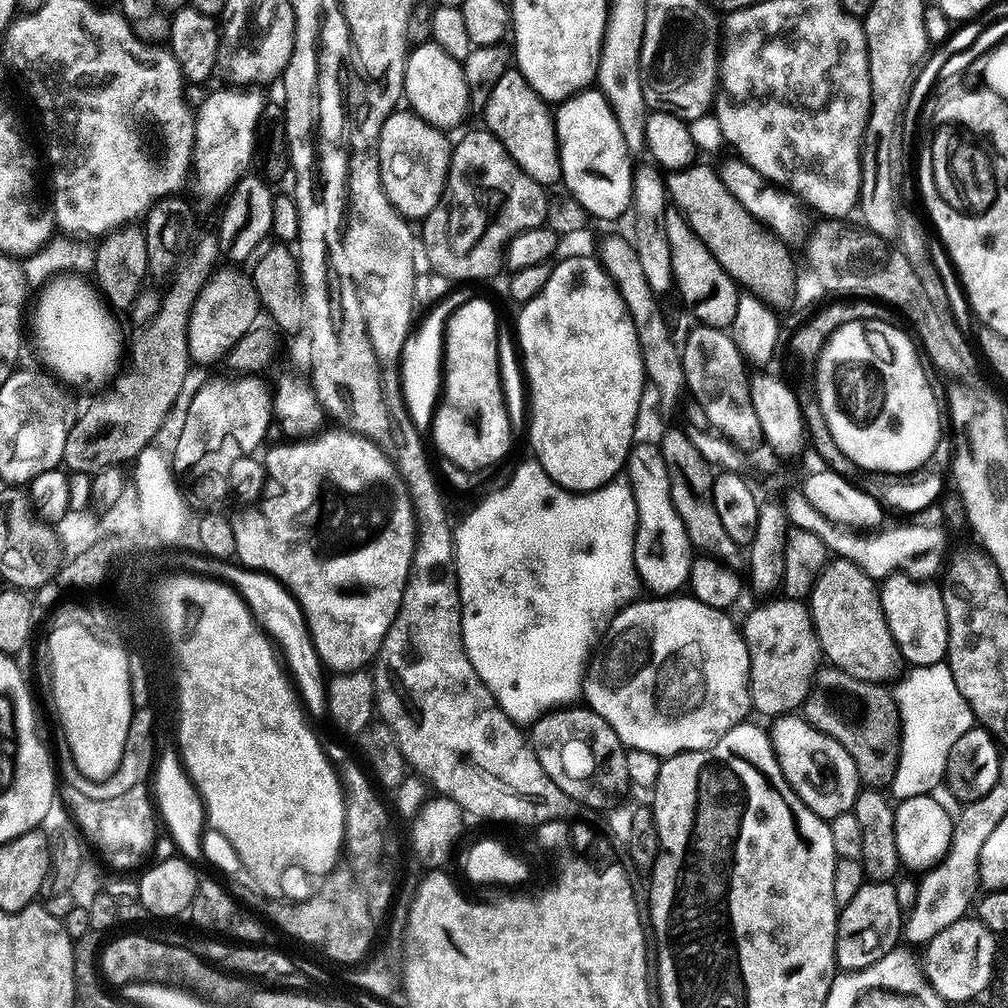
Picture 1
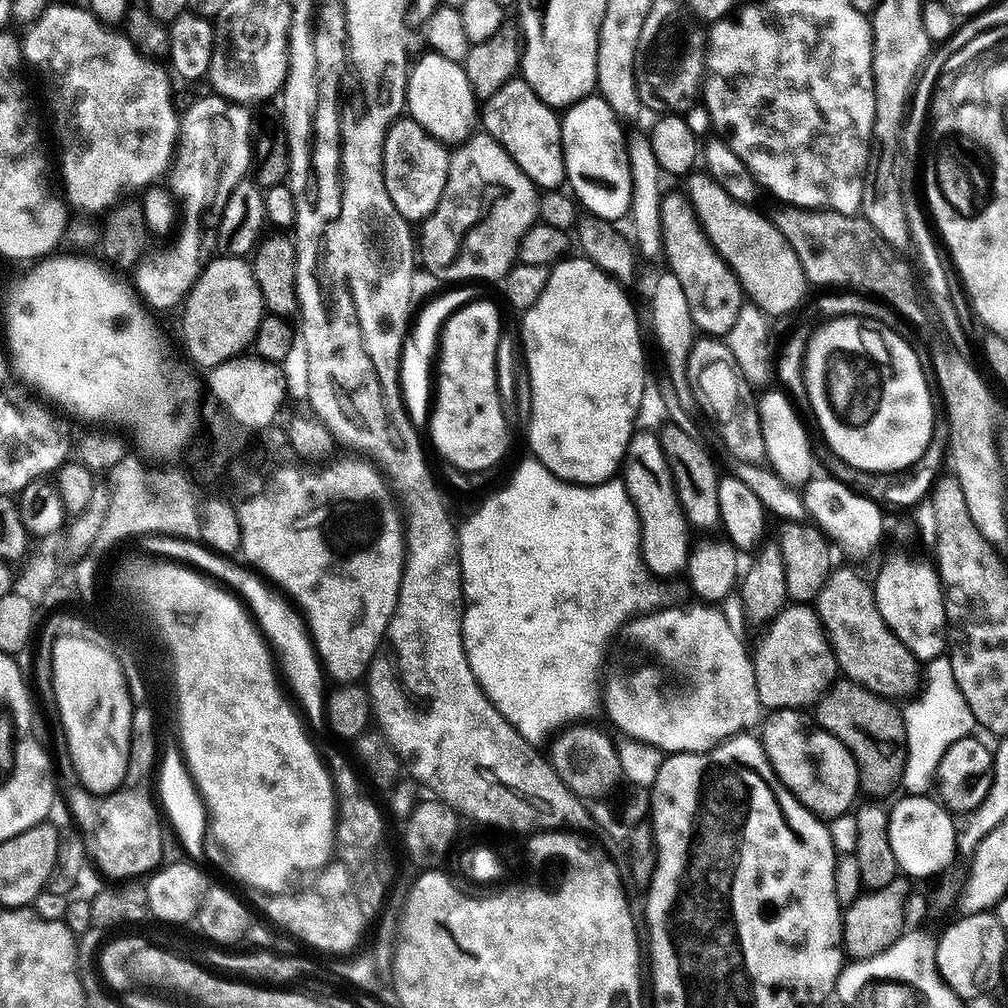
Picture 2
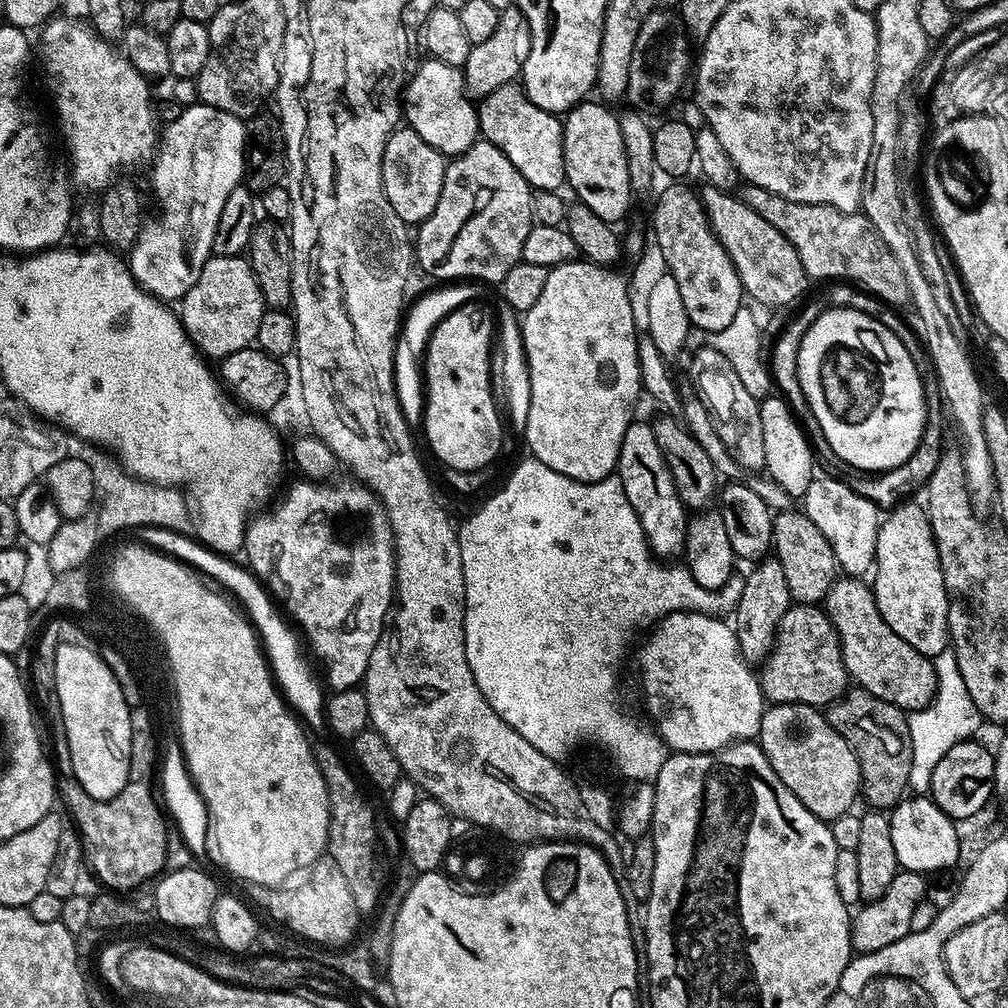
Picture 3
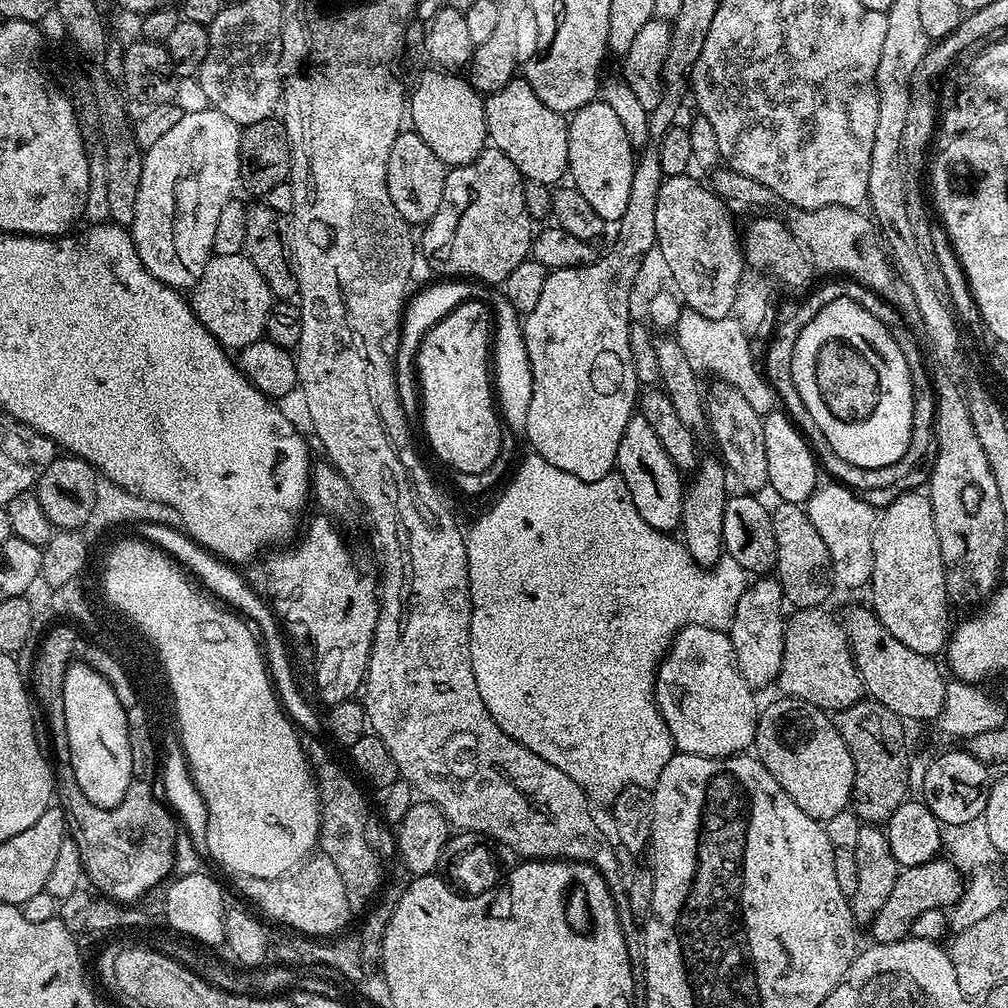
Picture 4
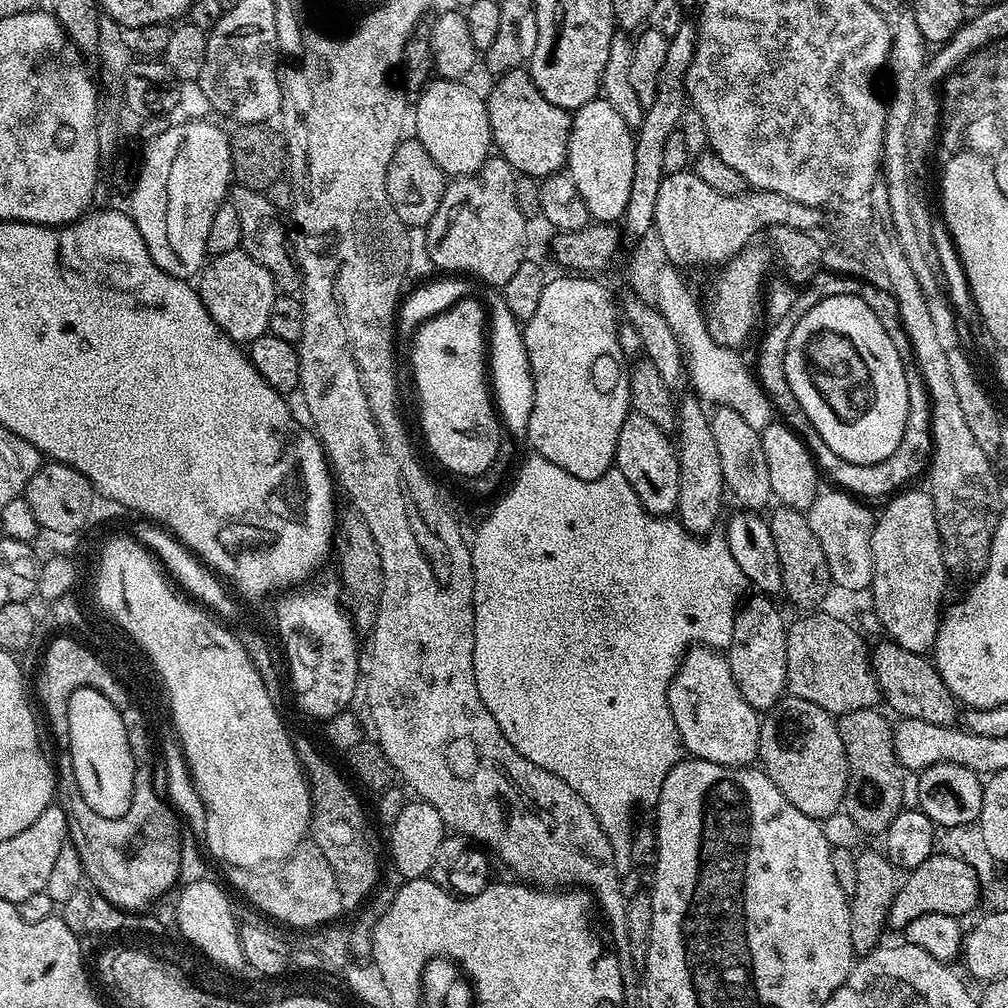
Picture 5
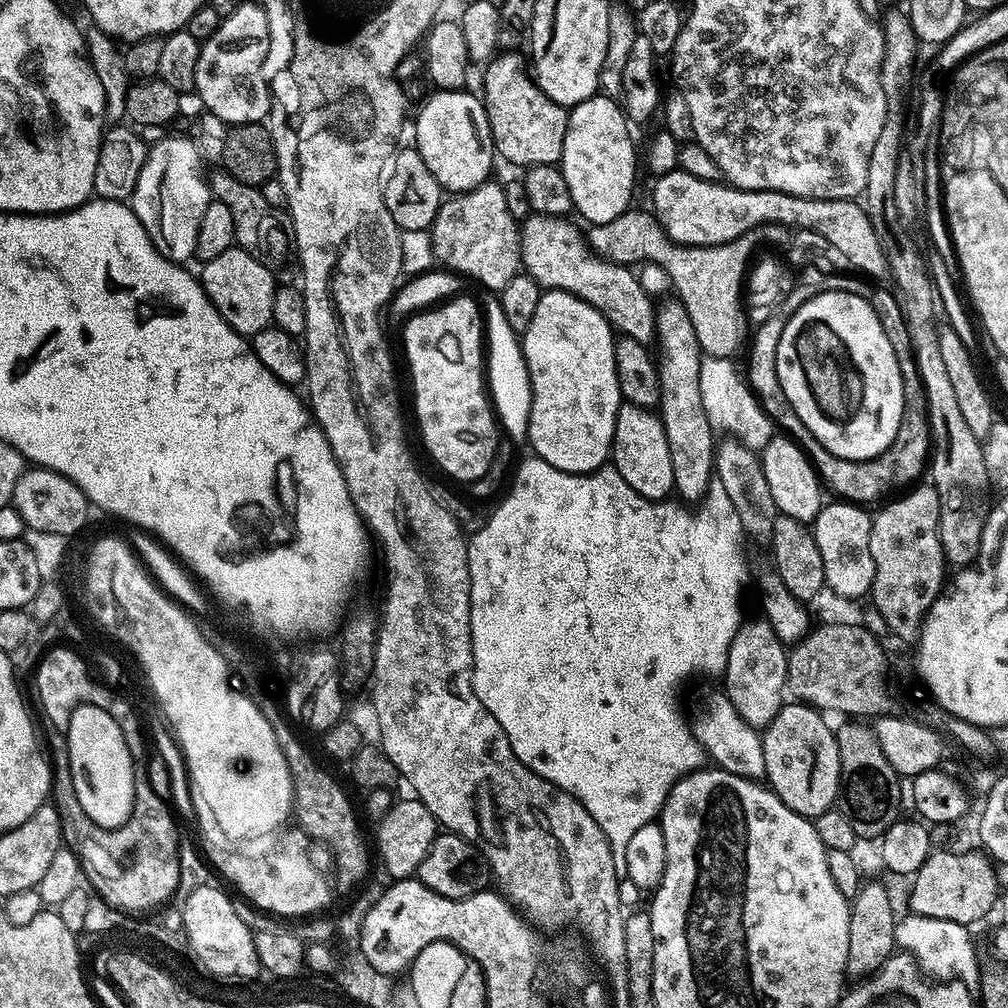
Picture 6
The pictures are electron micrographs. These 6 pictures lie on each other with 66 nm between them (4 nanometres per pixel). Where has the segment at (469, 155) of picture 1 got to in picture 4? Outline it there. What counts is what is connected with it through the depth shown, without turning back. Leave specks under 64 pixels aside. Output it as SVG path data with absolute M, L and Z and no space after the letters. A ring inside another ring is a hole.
M491 146L485 147L480 156L469 164L457 164L455 167L458 170L456 176L468 178L478 196L456 232L450 260L446 260L443 275L448 278L473 276L488 284L503 285L506 274L510 274L518 262L529 259L532 250L534 221L526 210L525 179L514 162L506 158L506 154Z

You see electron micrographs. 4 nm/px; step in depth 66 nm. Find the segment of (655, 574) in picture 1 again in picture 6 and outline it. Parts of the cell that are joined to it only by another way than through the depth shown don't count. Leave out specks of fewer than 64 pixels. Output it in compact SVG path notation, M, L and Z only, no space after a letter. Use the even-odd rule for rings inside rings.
M627 402L621 403L614 426L611 463L642 494L642 498L667 500L673 495L674 466L670 462L670 442L666 438L664 424L651 408L643 408Z

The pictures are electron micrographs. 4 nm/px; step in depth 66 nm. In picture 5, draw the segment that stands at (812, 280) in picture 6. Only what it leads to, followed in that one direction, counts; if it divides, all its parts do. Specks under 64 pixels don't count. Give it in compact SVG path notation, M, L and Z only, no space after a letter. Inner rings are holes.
M811 290L801 291L792 309L783 318L768 324L769 328L765 330L764 337L760 340L760 349L756 352L756 364L754 363L754 375L759 380L762 390L770 398L773 409L778 410L779 419L804 441L804 445L812 453L813 460L819 457L817 449L820 447L821 435L818 434L818 430L814 430L814 426L806 418L806 410L798 406L798 398L794 398L794 390L790 390L790 382L787 381L786 376L786 346L790 342L790 334L794 334L794 326L798 326L800 319L818 303L818 298L821 297L813 294Z

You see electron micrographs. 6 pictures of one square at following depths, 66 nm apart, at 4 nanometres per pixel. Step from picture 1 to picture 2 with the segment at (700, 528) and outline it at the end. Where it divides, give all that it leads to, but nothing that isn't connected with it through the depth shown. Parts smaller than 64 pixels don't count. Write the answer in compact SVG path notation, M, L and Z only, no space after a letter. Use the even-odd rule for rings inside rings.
M672 423L664 424L658 435L662 454L666 454L666 462L670 466L670 474L676 487L676 497L689 525L693 529L717 527L720 524L720 511L716 485L720 483L722 476L721 473L716 473L716 464L712 461L711 454L703 448L700 440L690 438L690 434L685 434L681 427Z

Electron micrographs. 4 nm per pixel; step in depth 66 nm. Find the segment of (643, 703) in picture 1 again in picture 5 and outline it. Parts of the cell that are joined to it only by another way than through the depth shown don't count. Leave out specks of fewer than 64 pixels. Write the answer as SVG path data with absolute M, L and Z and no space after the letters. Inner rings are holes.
M693 646L680 662L676 677L668 687L668 705L680 735L680 743L688 748L697 760L714 762L731 768L747 768L757 763L760 755L761 713L757 712L742 698L734 682L734 674L728 665L728 657L723 651L707 646Z

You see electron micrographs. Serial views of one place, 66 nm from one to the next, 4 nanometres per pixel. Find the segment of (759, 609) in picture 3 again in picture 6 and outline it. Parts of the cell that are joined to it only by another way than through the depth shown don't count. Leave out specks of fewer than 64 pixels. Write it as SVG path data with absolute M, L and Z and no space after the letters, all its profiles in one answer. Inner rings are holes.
M763 618L745 619L738 634L734 634L734 642L730 642L728 661L722 673L722 688L751 728L767 728L770 722L774 722L774 714L778 714L785 703L788 654L789 649L778 638L778 634L774 634L774 626L770 626L770 622Z

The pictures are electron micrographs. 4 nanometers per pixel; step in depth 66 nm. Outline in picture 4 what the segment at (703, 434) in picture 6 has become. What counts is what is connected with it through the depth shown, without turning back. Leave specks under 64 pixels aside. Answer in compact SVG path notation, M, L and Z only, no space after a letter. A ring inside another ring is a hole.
M704 458L696 465L696 471L691 480L684 493L679 531L682 533L684 547L694 558L694 562L702 568L709 569L720 560L721 556L725 555L722 518L724 517L724 507L730 495L730 489L728 489L730 476L725 465L719 459L708 460L708 458Z

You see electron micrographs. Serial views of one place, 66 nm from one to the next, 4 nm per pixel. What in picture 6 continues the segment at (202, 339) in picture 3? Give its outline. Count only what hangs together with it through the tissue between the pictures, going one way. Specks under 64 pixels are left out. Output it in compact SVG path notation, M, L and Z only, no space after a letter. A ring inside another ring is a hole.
M233 246L218 254L218 258L207 261L203 267L198 272L198 279L210 302L214 302L218 314L226 318L226 322L235 332L250 338L272 324L272 307L278 281L268 265L251 256L244 248Z

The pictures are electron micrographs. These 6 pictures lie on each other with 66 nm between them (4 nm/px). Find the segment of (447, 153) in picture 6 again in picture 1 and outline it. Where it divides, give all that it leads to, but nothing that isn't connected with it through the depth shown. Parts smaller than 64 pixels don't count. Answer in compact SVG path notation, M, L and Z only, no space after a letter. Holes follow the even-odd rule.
M431 42L420 44L417 48L415 45L409 51L408 59L404 62L404 96L411 111L422 117L427 124L433 124L441 130L454 127L470 112L463 63L450 58L442 46Z

